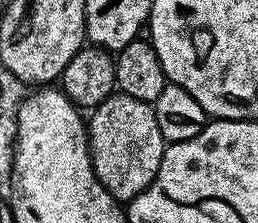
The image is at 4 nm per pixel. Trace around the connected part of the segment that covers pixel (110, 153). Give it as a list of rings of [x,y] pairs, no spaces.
[[[113,93],[90,115],[87,145],[91,149],[95,175],[115,199],[130,201],[137,198],[161,169],[165,140],[161,137],[161,129],[157,129],[154,106],[137,101],[137,97]]]

